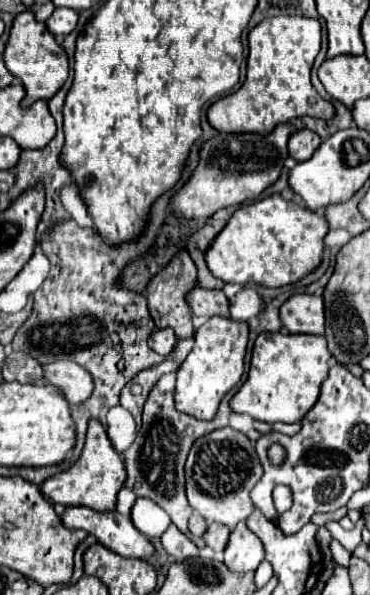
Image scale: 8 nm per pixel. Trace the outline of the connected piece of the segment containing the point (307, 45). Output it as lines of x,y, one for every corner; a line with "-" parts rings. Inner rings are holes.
274,16
262,20
248,32
248,72
246,80
234,94
214,102
208,110
208,122
218,132
270,134
276,124
292,118
316,116
332,118
334,108
324,102
310,84
310,68
320,52
322,28
316,18
306,16

